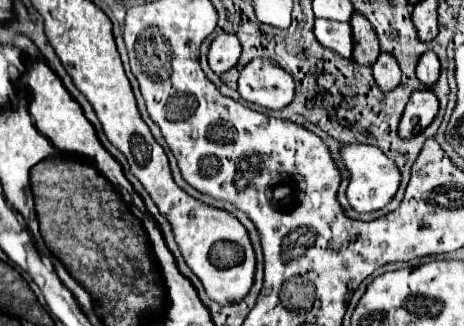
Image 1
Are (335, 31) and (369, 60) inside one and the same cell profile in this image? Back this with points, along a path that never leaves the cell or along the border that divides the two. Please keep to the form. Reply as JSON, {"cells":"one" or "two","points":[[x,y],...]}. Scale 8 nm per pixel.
{"cells":"two","points":[[349,22],[352,28],[353,39],[353,51],[351,59]]}

